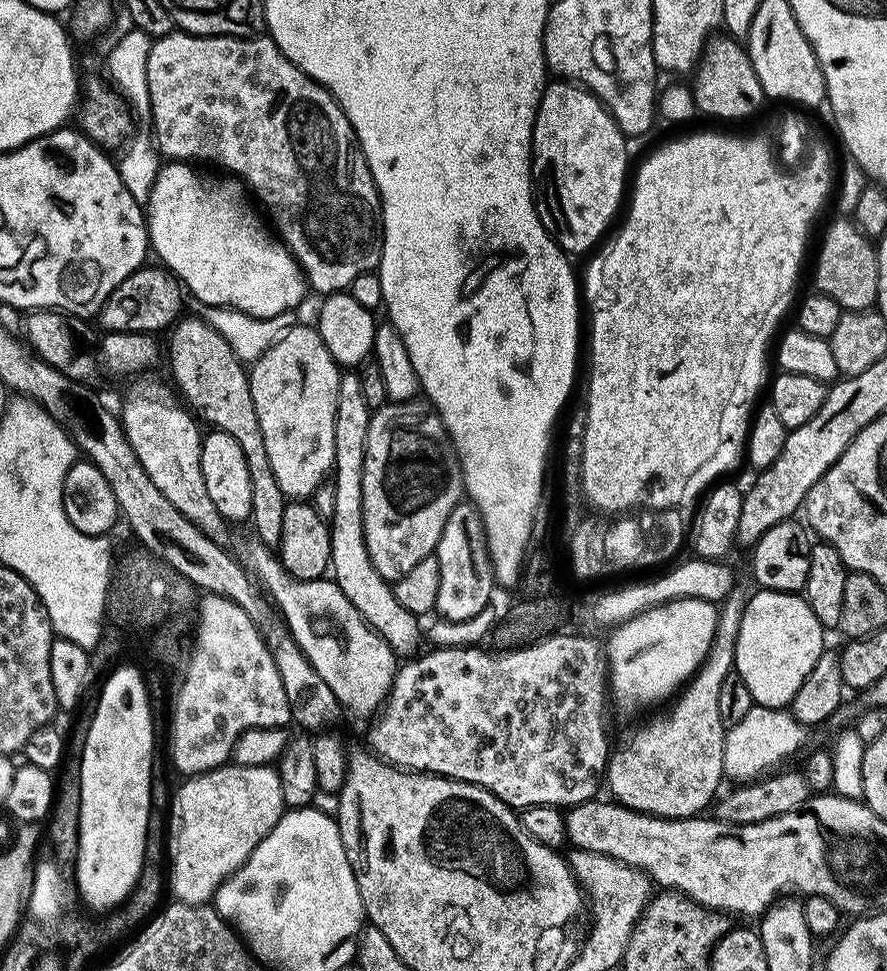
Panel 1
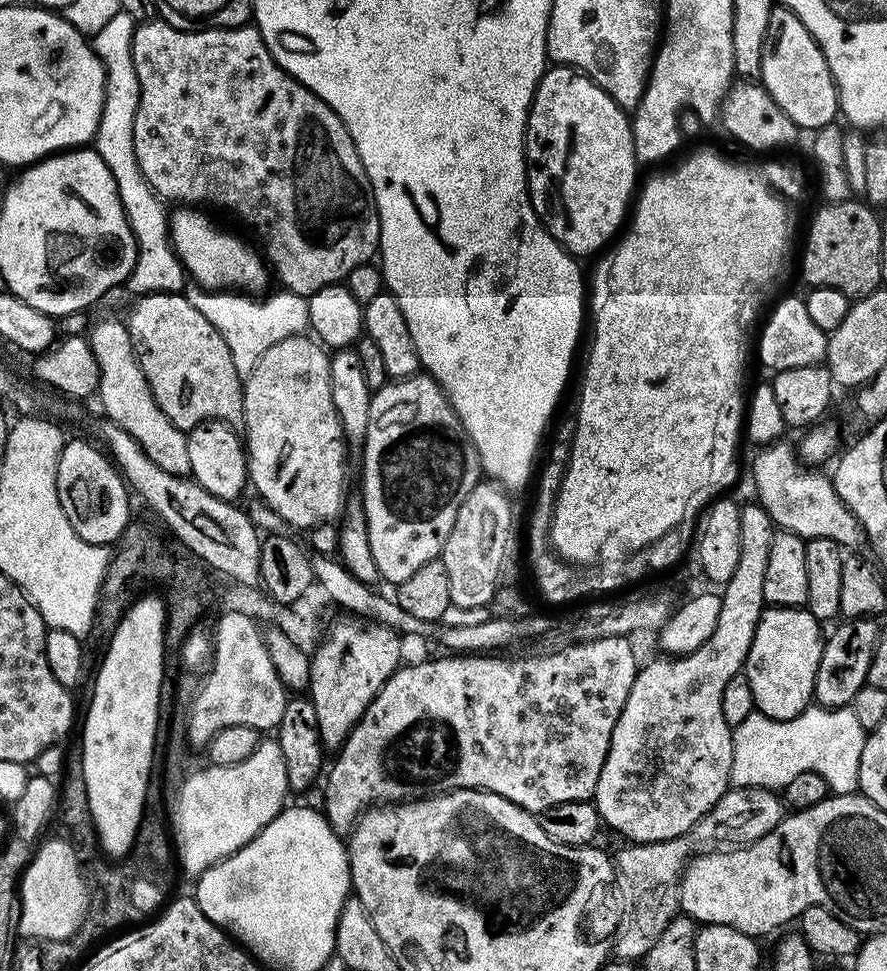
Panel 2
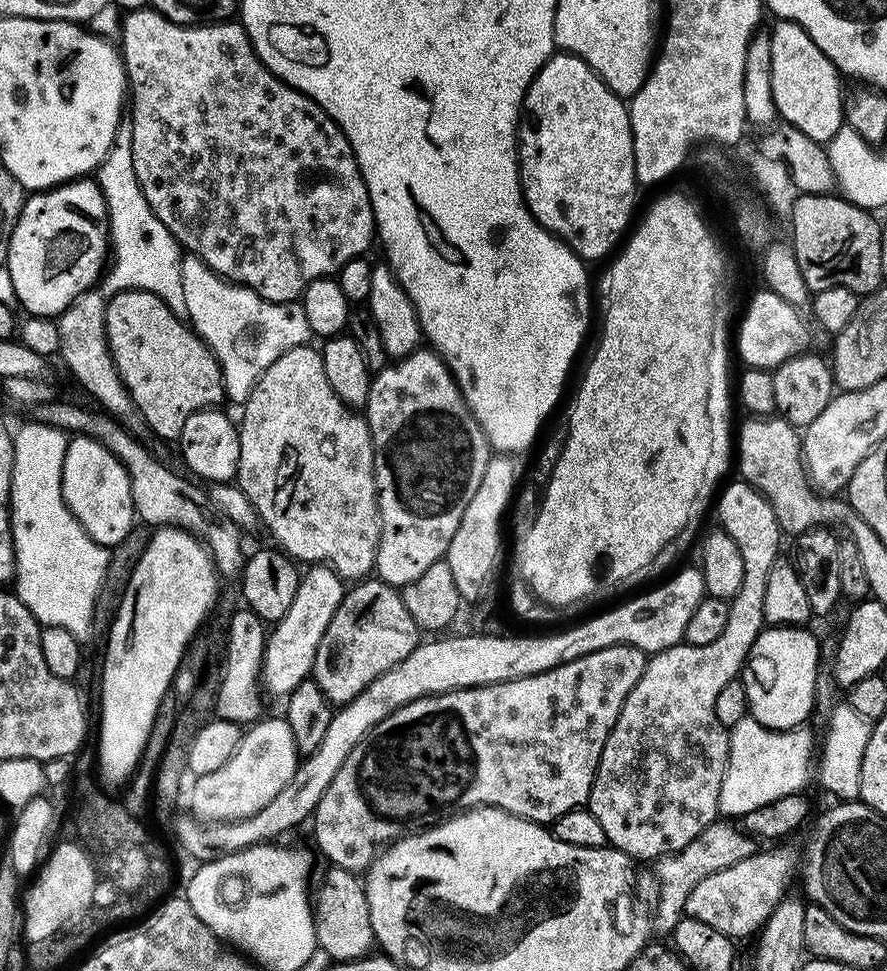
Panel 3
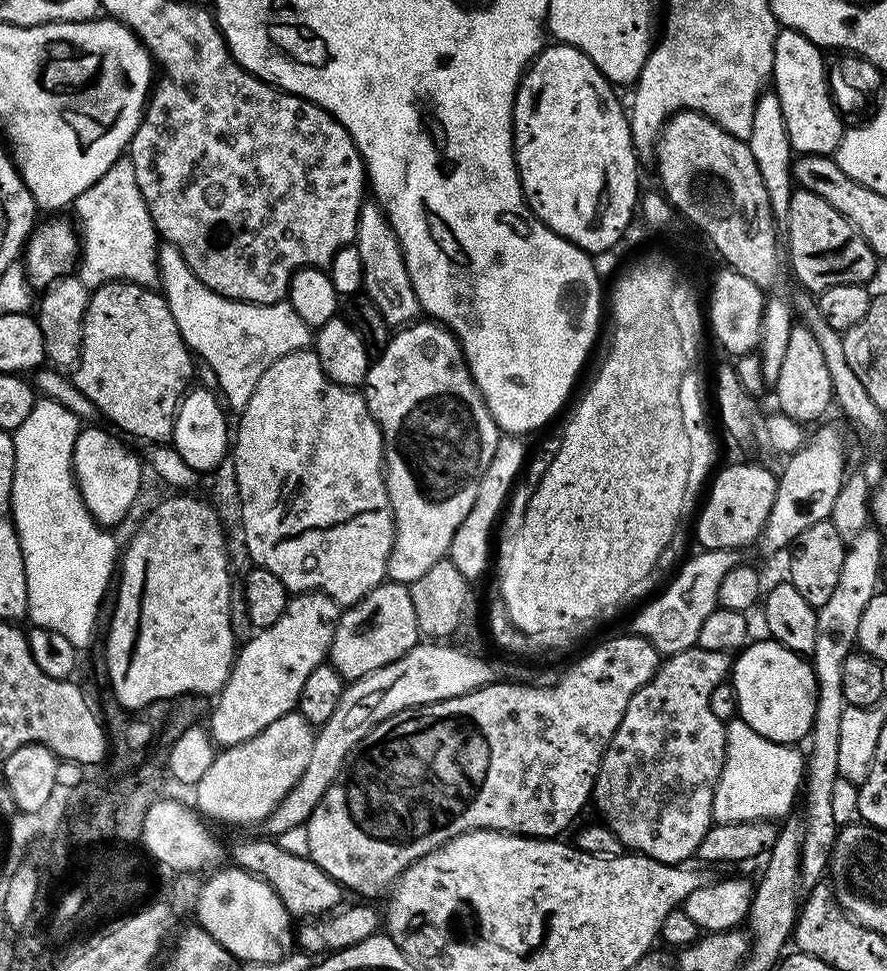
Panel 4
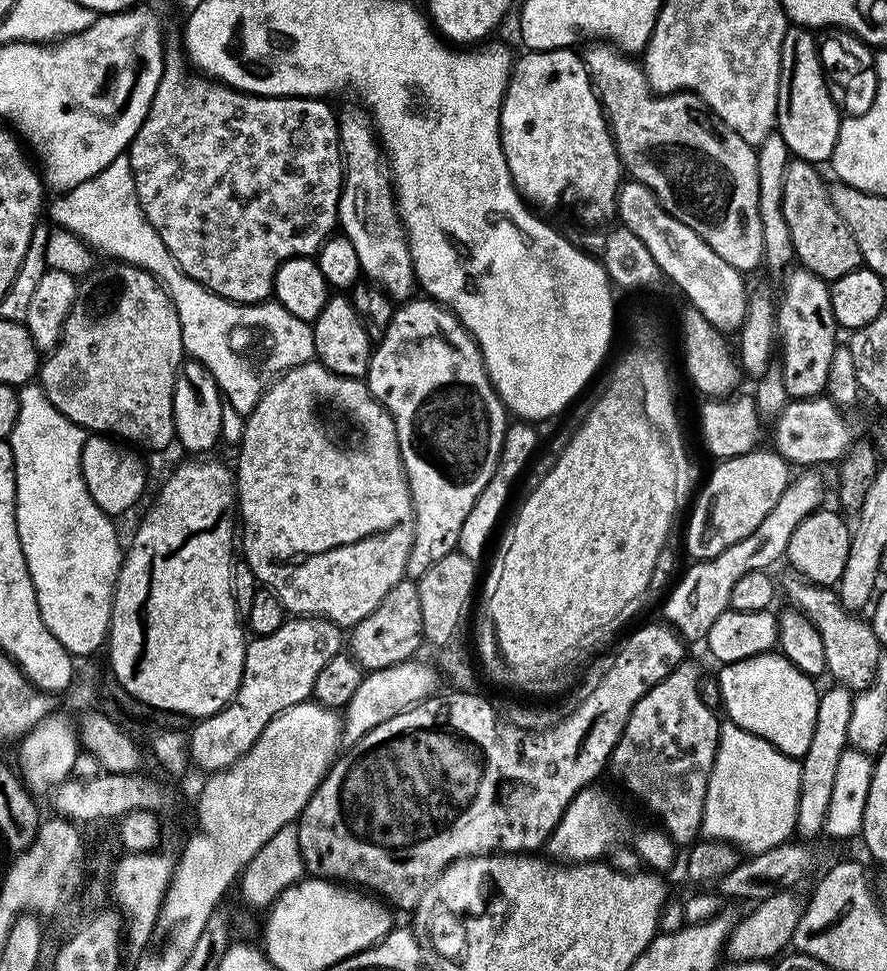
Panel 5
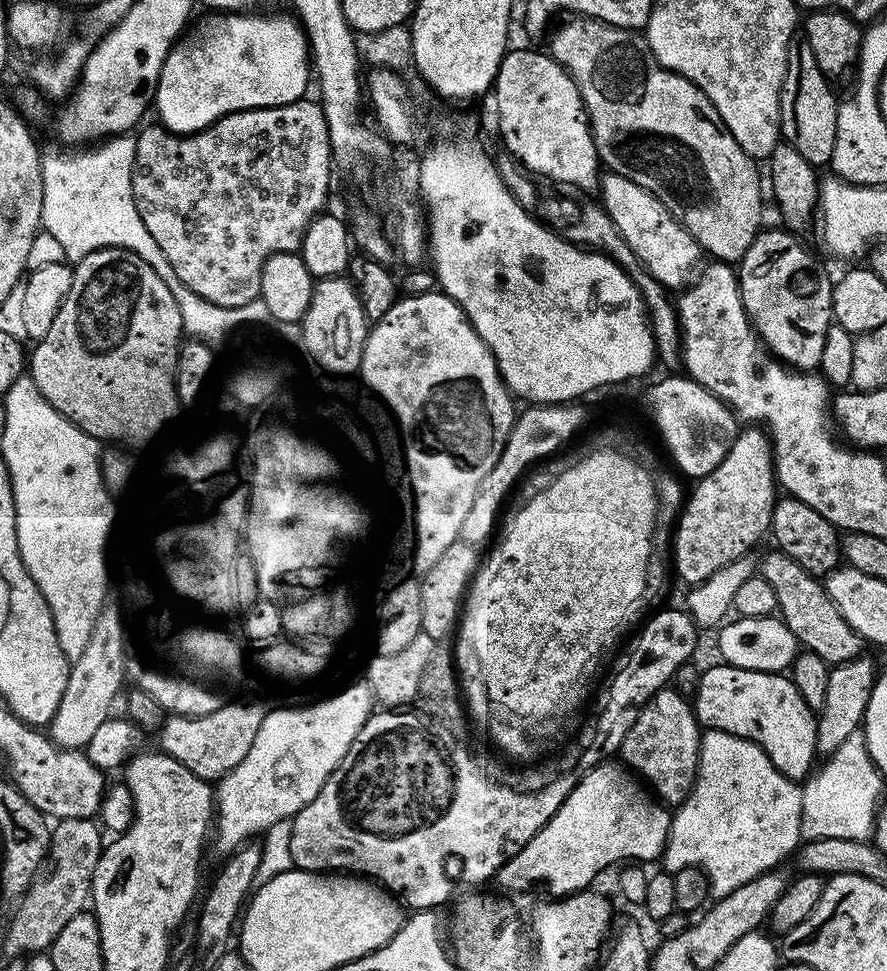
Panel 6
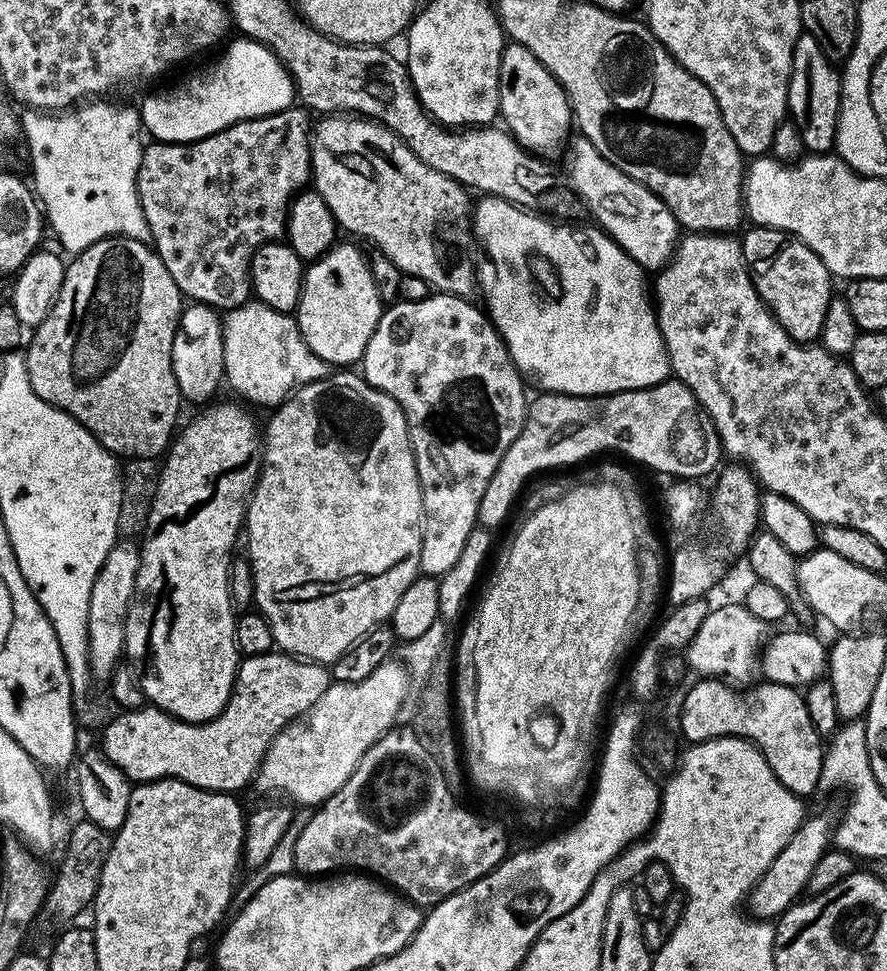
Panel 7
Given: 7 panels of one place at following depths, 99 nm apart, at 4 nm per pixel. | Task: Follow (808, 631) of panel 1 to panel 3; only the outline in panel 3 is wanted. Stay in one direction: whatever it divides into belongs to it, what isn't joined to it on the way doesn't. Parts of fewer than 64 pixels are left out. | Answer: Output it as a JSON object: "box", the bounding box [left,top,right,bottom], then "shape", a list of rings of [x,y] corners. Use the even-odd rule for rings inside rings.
{"box":[745,626,820,732],"shape":[[[779,626],[765,627],[758,634],[752,652],[748,655],[747,671],[752,671],[752,681],[745,683],[748,712],[751,719],[756,720],[764,728],[773,728],[786,732],[789,728],[799,728],[805,723],[808,715],[813,715],[816,707],[816,677],[820,668],[820,644],[807,627],[781,628]]]}

